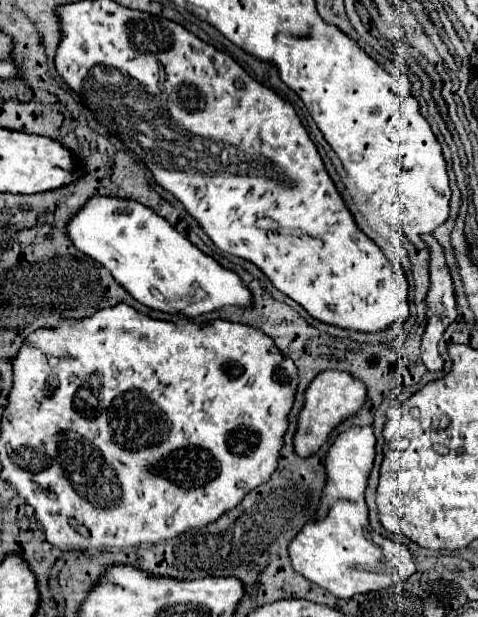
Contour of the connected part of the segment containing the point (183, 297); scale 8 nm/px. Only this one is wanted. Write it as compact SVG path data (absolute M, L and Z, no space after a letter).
M95 195L77 215L71 217L67 235L75 247L107 267L111 275L133 295L133 299L149 309L183 317L199 317L223 307L253 307L253 295L249 287L243 285L237 273L225 269L213 257L197 249L189 239L179 235L163 217L155 215L141 203Z

